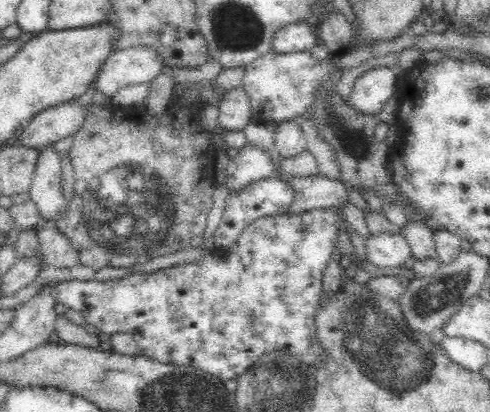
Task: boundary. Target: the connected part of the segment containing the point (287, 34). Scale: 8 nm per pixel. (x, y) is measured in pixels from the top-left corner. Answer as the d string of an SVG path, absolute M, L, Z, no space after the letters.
M306 21L288 24L277 30L273 40L273 51L281 54L311 51L318 46L318 37L313 26Z

